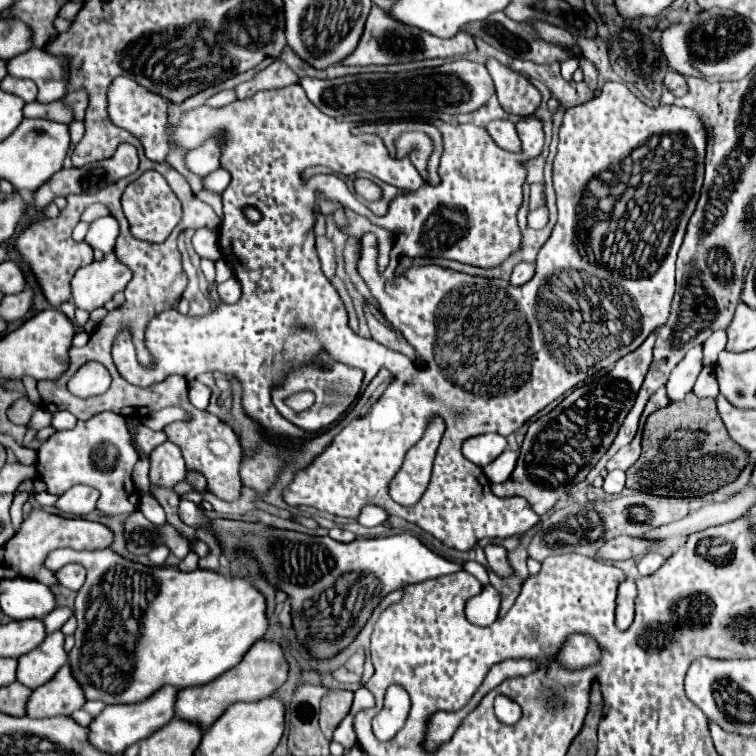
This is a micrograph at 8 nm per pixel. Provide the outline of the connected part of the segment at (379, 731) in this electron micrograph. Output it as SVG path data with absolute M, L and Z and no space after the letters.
M389 686L381 712L373 718L375 736L389 740L404 726L409 714L409 694L401 686Z

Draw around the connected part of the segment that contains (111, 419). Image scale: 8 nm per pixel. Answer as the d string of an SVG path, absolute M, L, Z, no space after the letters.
M101 412L73 430L55 432L37 450L37 472L47 484L47 492L61 496L71 486L85 484L99 490L97 510L103 514L131 514L139 508L139 492L131 480L133 466L139 452L131 444L131 434L125 428L123 416L115 412Z

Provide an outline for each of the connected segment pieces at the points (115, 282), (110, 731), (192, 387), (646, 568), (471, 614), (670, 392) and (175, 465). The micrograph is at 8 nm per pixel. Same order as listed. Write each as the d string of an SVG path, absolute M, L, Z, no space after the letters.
M107 254L101 262L77 270L71 282L71 294L77 308L93 312L113 298L113 294L125 290L131 280L131 270L121 264L115 254Z
M161 688L157 696L151 696L149 700L143 700L141 704L121 704L121 706L105 706L99 716L93 718L89 724L89 742L97 746L97 750L107 754L121 754L137 740L143 740L163 728L173 718L173 700L177 690L173 688Z
M191 380L189 382L189 400L195 408L199 410L205 410L207 404L209 404L209 398L211 398L211 388L201 384L199 380Z
M647 552L639 562L637 562L637 568L639 568L639 574L641 576L649 576L653 574L661 564L665 562L665 558L657 552Z
M483 586L483 590L467 602L465 614L473 624L489 626L497 620L499 602L501 602L499 592L493 586Z
M695 346L693 350L687 352L687 356L675 366L675 370L671 372L669 376L669 382L667 382L667 398L669 402L677 402L681 398L685 398L685 394L691 392L693 384L695 384L695 378L697 374L701 372L701 360L703 360L703 354L701 354L701 346Z
M167 440L165 444L157 446L149 458L151 458L149 480L153 486L163 486L173 490L177 482L185 480L187 474L185 460L181 456L181 450L173 442Z

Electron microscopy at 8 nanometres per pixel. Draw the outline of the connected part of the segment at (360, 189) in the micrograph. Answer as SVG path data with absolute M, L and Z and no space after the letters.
M355 178L355 180L353 180L353 186L355 186L355 192L357 192L363 200L367 200L367 202L377 202L377 200L381 200L381 196L383 196L383 190L381 190L375 182L371 182L371 180L367 180L367 178Z

